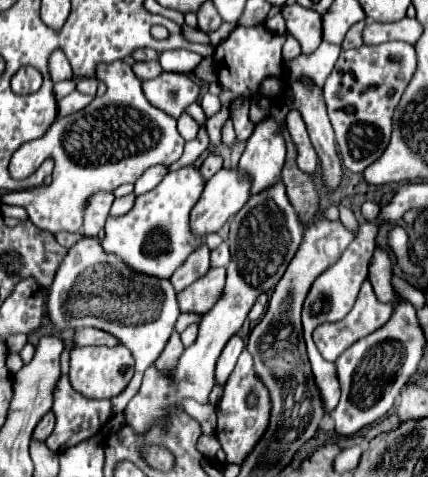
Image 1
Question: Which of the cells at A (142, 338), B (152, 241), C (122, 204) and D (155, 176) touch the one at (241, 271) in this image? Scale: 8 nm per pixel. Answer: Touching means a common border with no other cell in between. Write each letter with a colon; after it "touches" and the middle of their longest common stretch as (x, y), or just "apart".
A: touches (138, 389)
B: apart
C: apart
D: apart

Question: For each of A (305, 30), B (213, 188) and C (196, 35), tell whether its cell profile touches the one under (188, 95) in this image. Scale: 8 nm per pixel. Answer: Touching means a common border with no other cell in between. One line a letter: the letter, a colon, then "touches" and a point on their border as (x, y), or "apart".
A: apart
B: apart
C: apart

